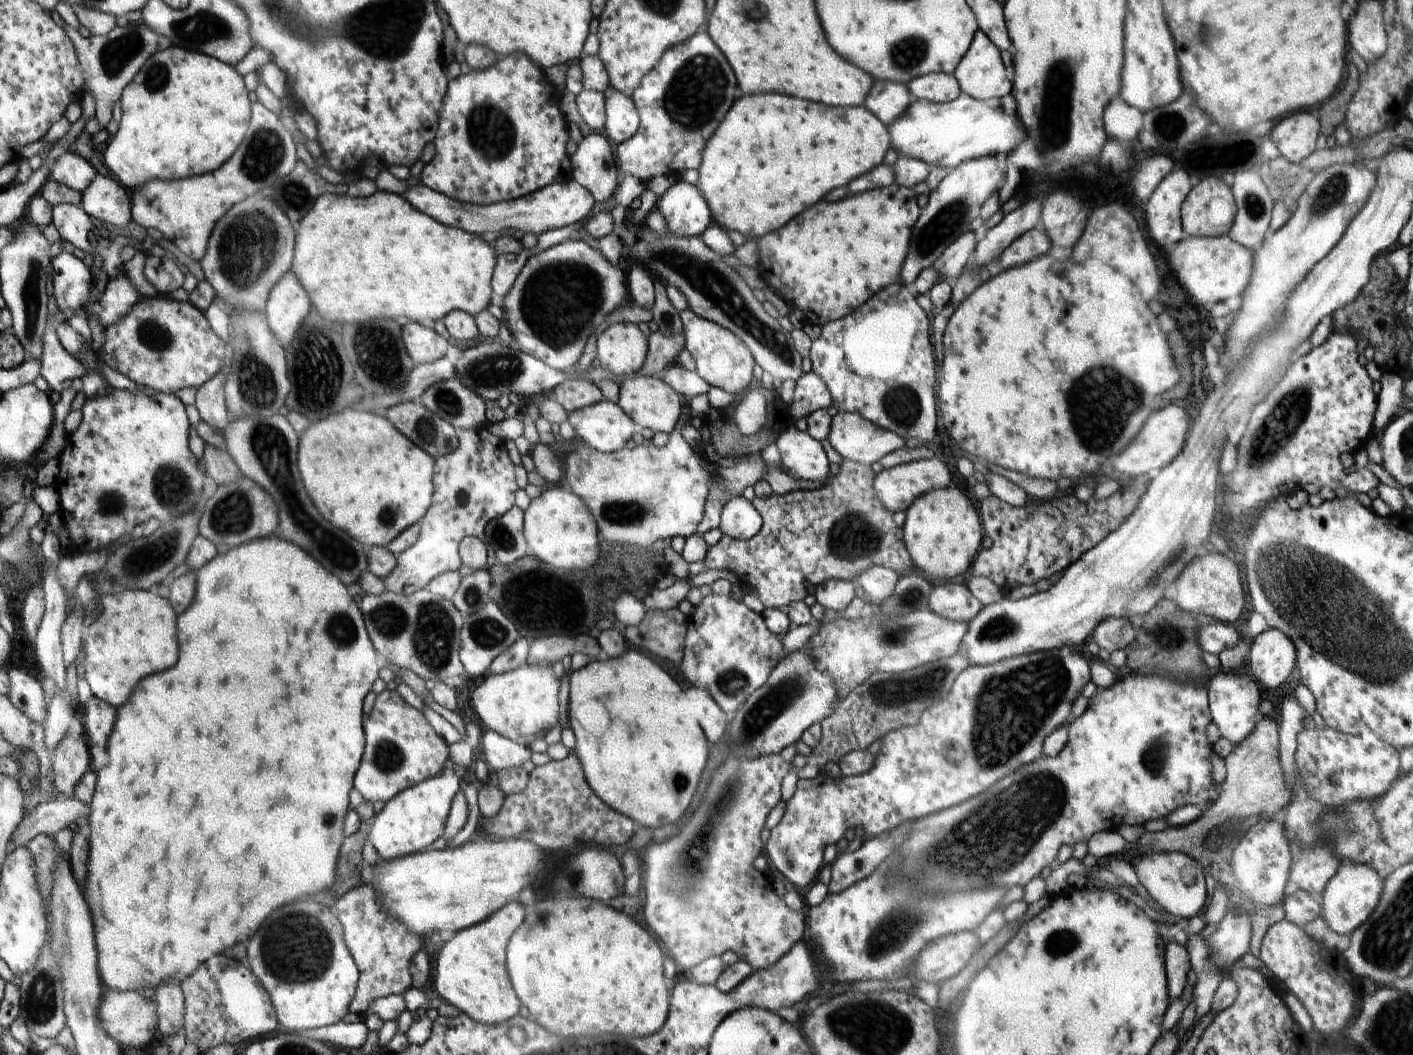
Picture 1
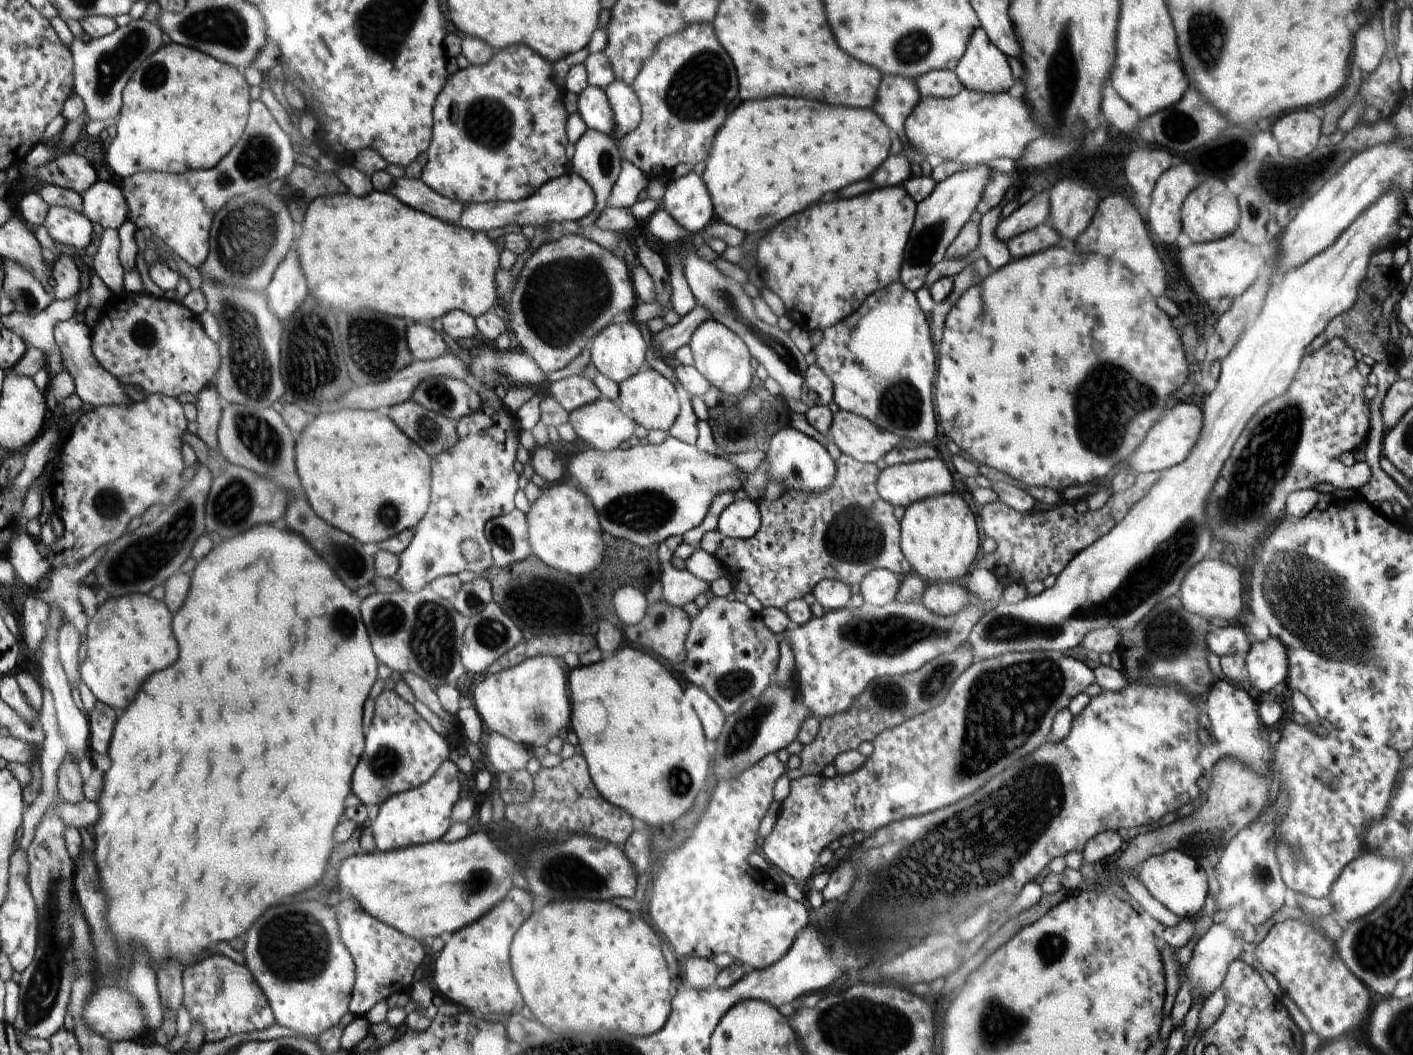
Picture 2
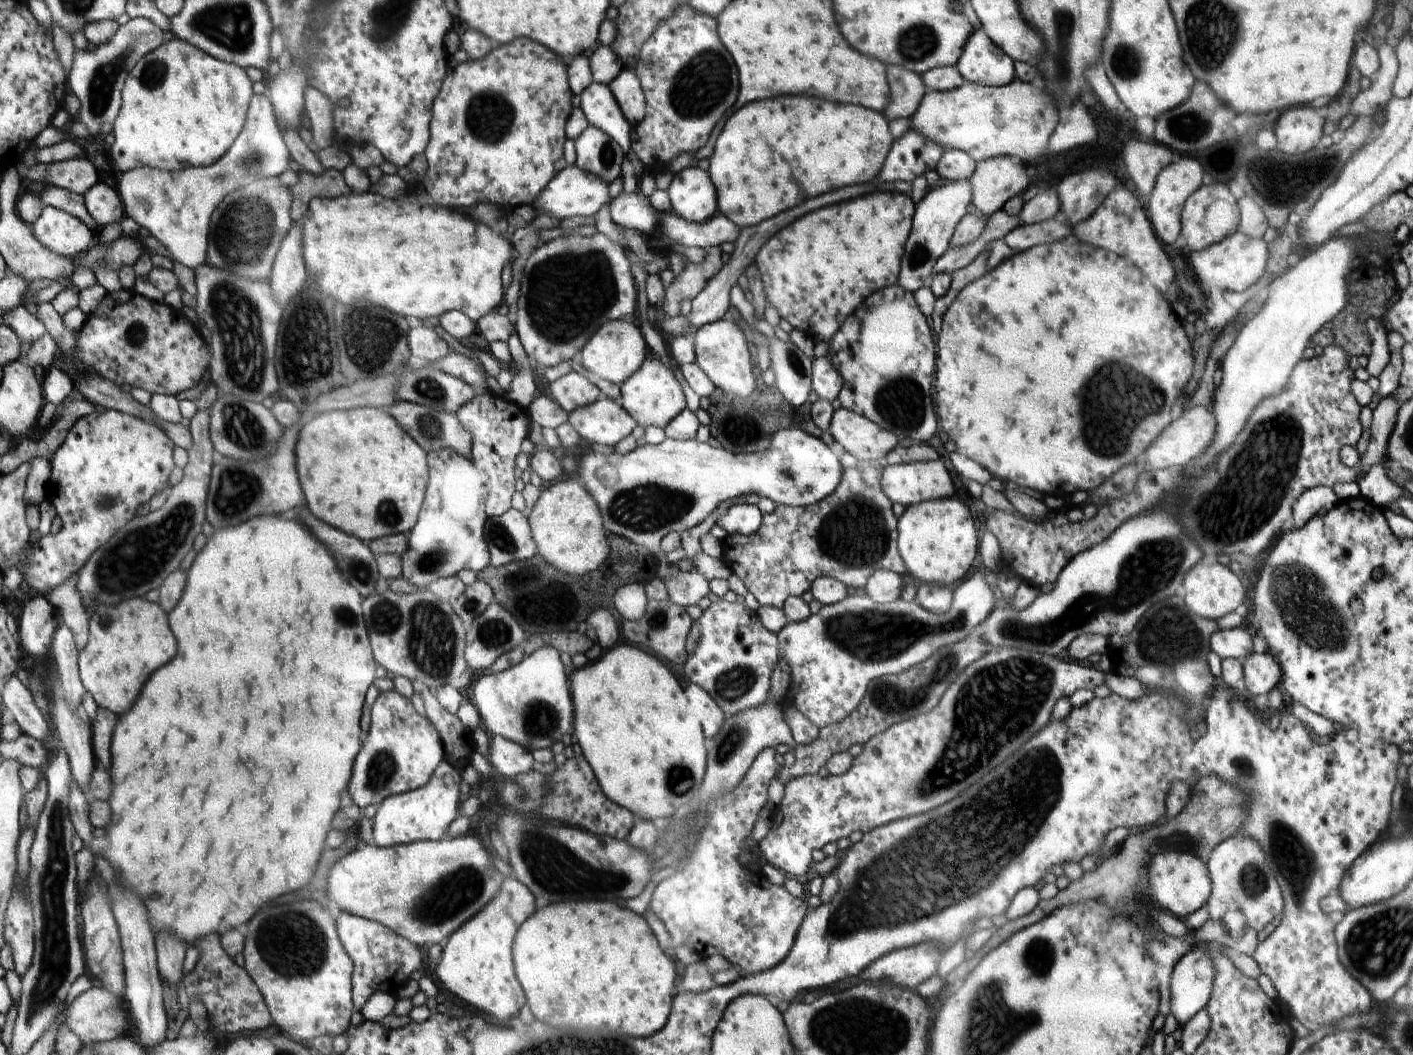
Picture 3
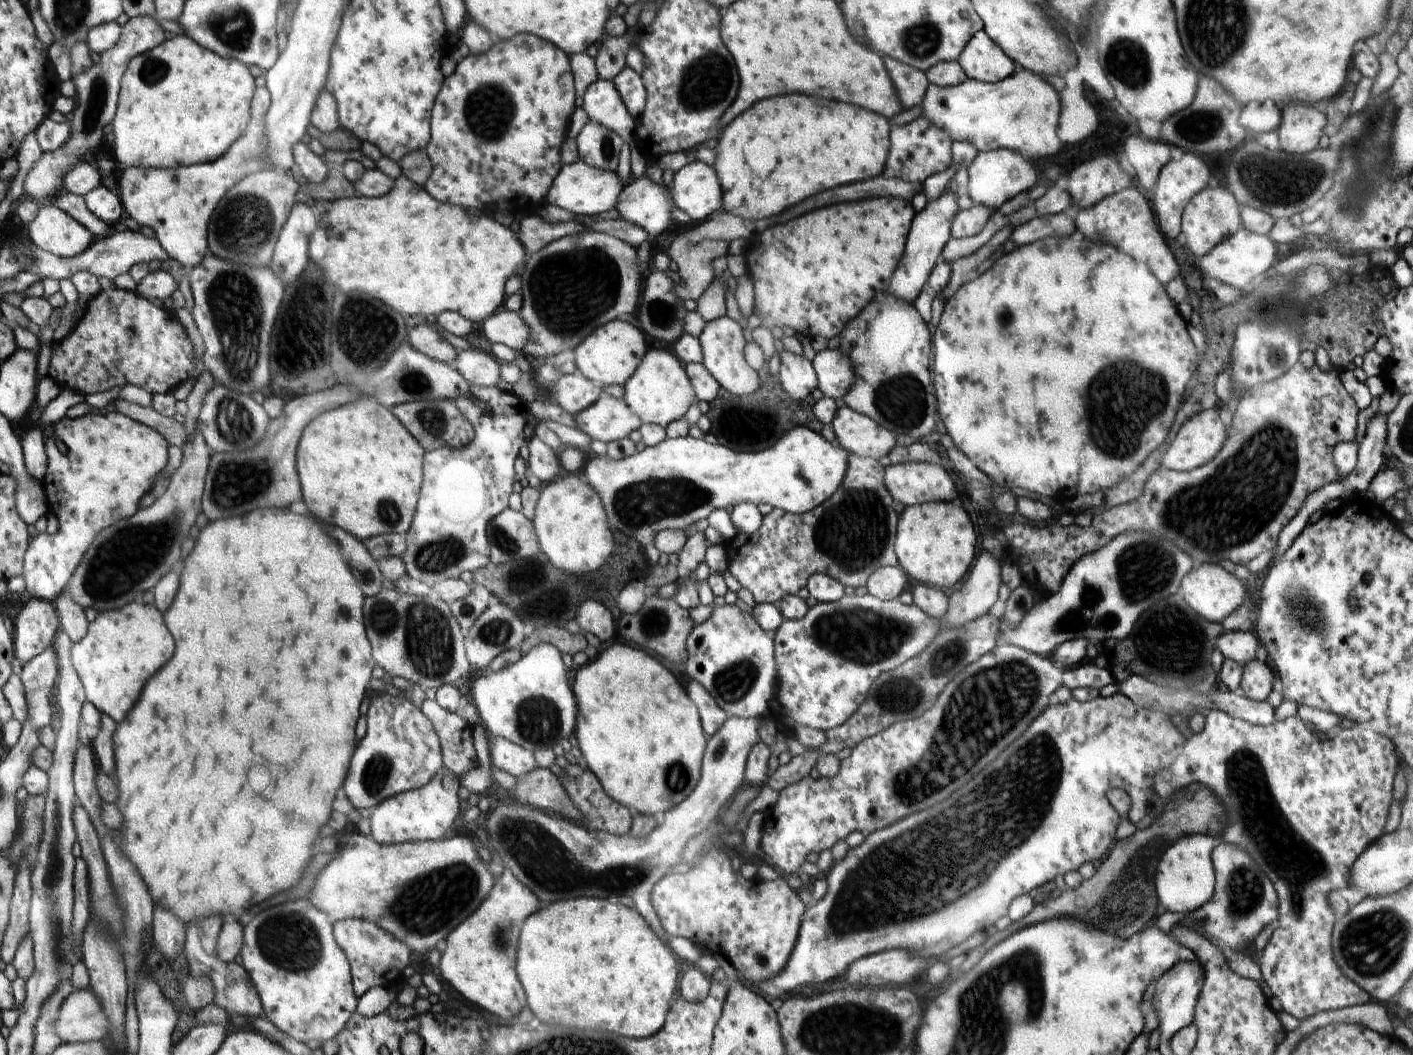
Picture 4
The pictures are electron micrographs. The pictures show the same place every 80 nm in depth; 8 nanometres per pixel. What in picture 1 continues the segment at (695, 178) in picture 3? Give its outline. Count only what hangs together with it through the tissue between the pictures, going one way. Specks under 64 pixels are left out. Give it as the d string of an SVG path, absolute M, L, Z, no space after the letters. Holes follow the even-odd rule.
M678 181L658 198L656 208L661 212L667 230L679 237L700 236L712 222L711 207L697 186Z

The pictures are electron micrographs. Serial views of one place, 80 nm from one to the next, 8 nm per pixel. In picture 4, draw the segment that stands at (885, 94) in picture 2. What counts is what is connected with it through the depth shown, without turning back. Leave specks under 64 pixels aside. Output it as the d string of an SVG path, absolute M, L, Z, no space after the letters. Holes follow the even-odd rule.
M890 57L883 58L883 62L896 86L902 110L920 105L930 83L926 73Z

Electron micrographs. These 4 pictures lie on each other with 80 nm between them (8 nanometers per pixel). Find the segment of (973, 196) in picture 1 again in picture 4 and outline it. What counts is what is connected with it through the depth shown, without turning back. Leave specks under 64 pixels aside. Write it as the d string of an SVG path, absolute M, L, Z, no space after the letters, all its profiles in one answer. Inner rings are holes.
M958 188L947 189L933 201L928 201L923 209L915 214L911 230L907 234L906 252L899 262L900 270L896 270L890 282L888 293L896 295L899 299L914 304L914 300L922 291L922 286L930 280L938 256L944 245L951 239L951 226L954 224L956 213L960 212Z

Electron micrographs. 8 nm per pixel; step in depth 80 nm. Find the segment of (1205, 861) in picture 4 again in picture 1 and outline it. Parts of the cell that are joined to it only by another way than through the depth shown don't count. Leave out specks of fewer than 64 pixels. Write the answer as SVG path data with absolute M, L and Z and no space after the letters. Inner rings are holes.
M1153 852L1137 854L1133 869L1140 884L1156 906L1173 916L1192 918L1202 914L1208 903L1204 868L1181 852Z

